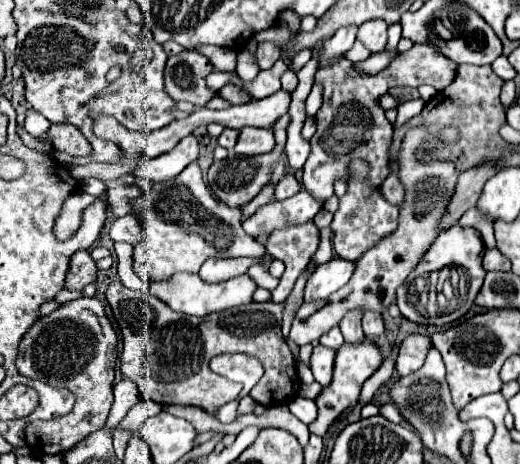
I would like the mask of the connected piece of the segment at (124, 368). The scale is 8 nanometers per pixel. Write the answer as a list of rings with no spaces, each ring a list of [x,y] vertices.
[[[119,279],[107,287],[105,295],[123,335],[121,373],[137,385],[143,399],[161,405],[193,405],[215,417],[221,405],[234,400],[240,393],[240,384],[219,377],[209,369],[211,357],[221,353],[247,353],[261,359],[265,375],[251,389],[251,397],[257,403],[279,405],[295,397],[299,379],[293,355],[281,333],[285,303],[249,303],[195,319],[171,311],[151,293],[137,295],[123,287]]]

